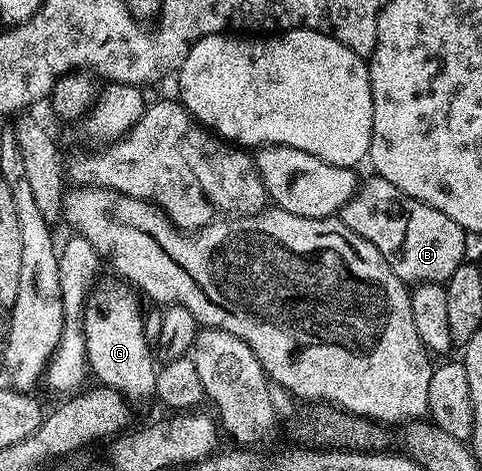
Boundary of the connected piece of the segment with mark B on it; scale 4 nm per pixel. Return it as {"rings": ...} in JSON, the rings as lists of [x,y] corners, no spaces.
{"rings":[[[375,174],[369,176],[369,180],[365,184],[363,181],[357,187],[356,194],[338,213],[339,220],[346,226],[350,226],[350,230],[354,230],[354,234],[362,234],[362,238],[366,238],[366,242],[372,243],[378,249],[378,254],[382,254],[382,258],[386,258],[390,270],[394,270],[396,277],[405,284],[409,286],[423,283],[443,285],[450,278],[450,274],[454,274],[454,270],[458,270],[458,266],[465,263],[464,239],[466,239],[466,233],[464,228],[458,226],[458,222],[454,222],[454,218],[446,218],[446,214],[442,214],[442,210],[434,210],[434,206],[426,206],[422,202],[410,198],[410,194],[398,190],[398,186],[394,186],[394,182],[386,182],[386,178]]]}

